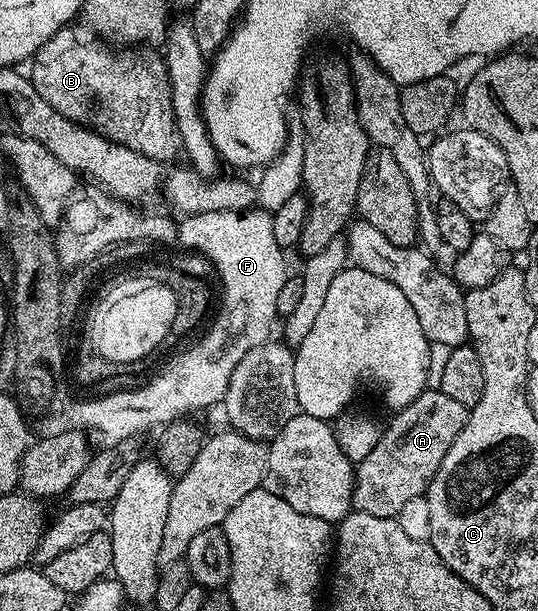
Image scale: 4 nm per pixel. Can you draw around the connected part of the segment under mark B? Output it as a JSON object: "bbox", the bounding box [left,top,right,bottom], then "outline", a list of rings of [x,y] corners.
{"bbox":[29,26,179,162],"outline":[[[63,26],[37,50],[33,58],[33,73],[29,78],[33,88],[40,93],[53,109],[65,118],[82,121],[95,98],[101,100],[101,122],[97,124],[100,133],[111,142],[121,143],[141,151],[150,159],[169,162],[179,150],[178,134],[175,131],[175,113],[172,106],[172,84],[169,83],[168,66],[162,53],[151,46],[133,46],[115,50],[100,35],[87,26],[73,28]]]}

